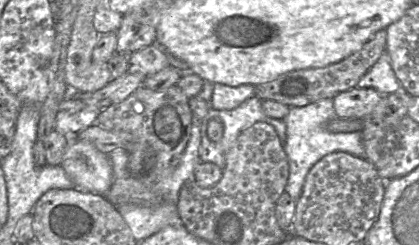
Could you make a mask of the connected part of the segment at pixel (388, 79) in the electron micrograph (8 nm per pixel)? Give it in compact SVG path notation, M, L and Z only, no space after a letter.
M384 51L378 61L358 81L358 88L373 88L382 95L393 94L401 89L393 68L390 55Z

